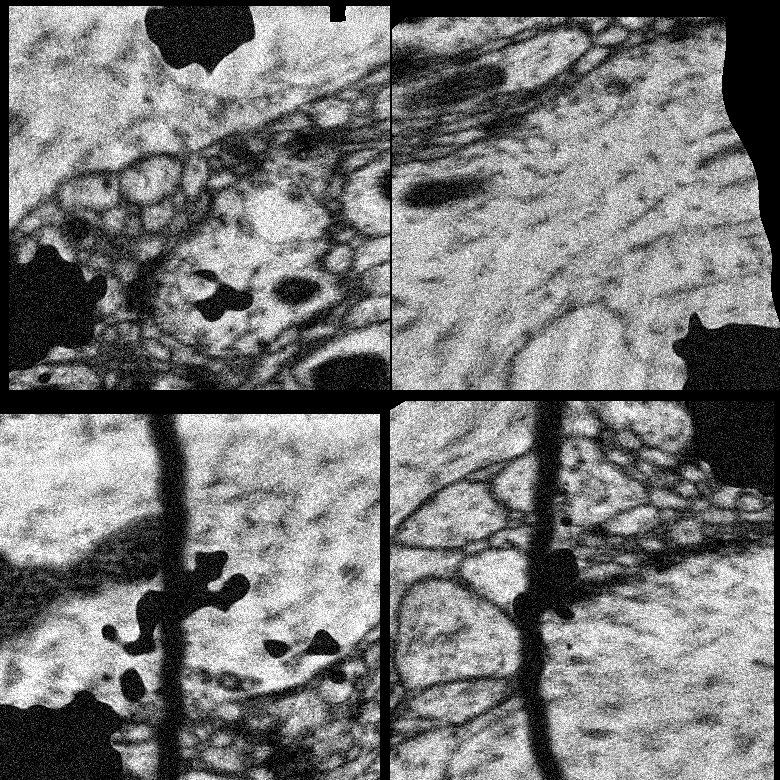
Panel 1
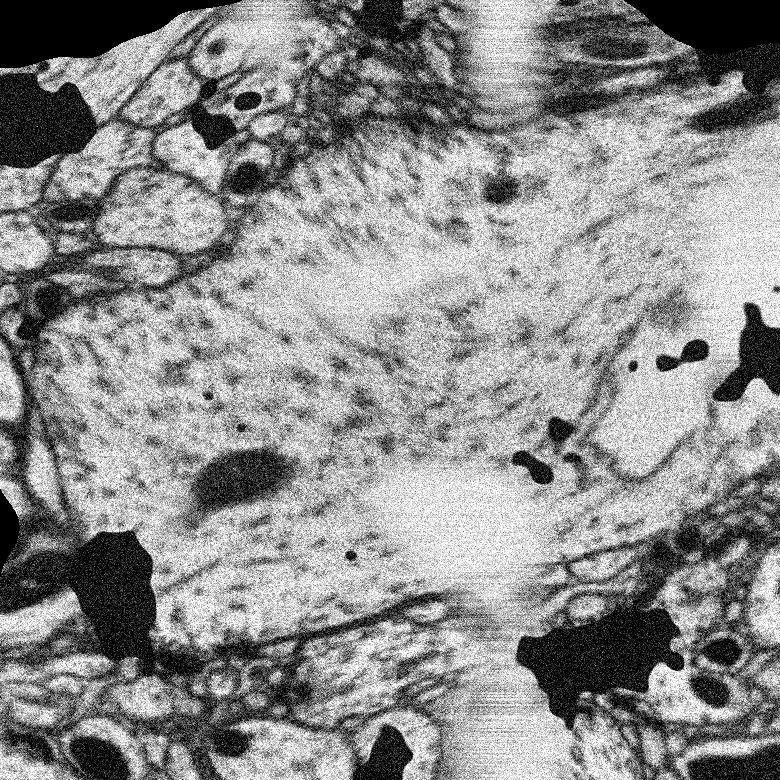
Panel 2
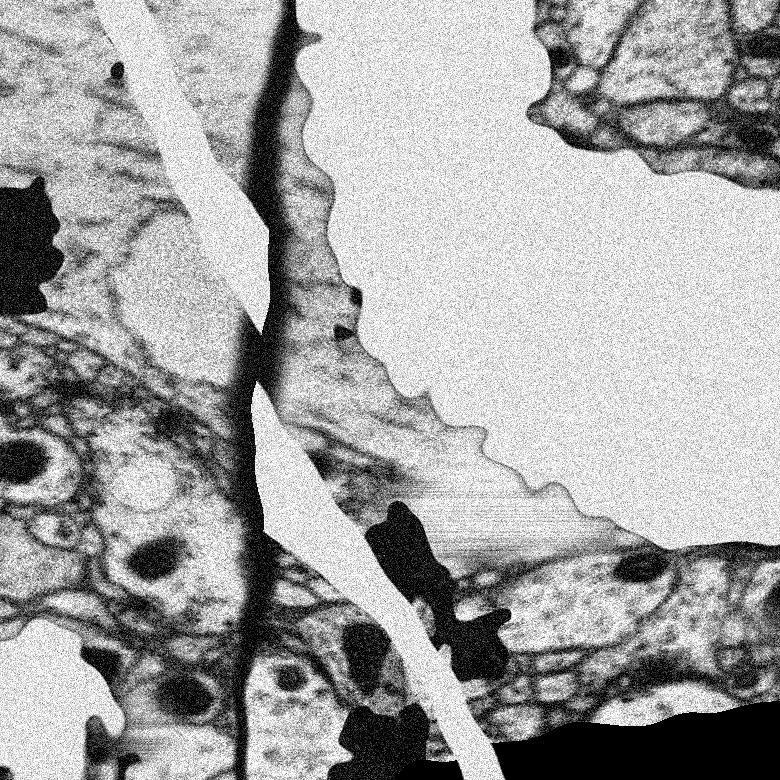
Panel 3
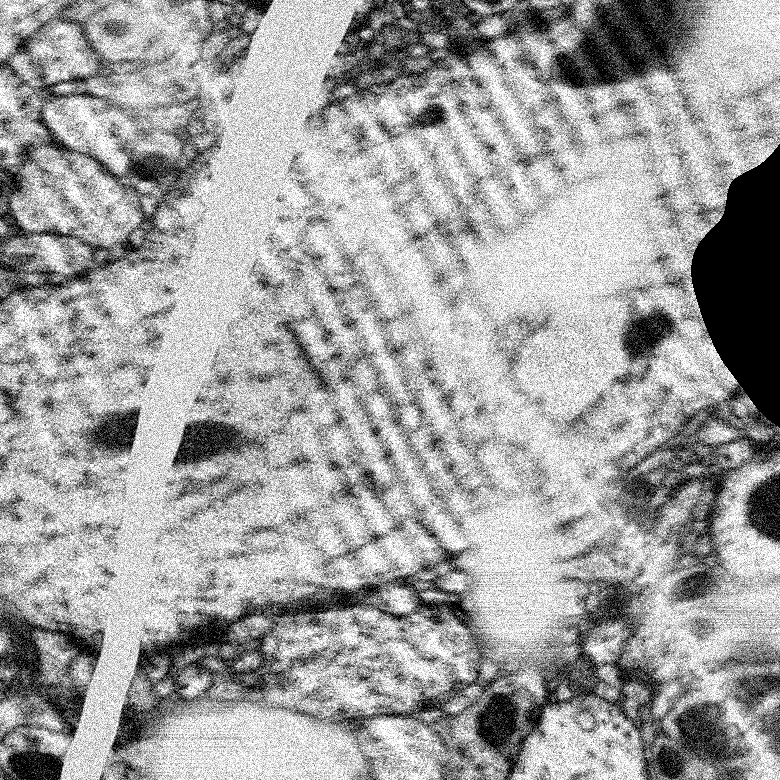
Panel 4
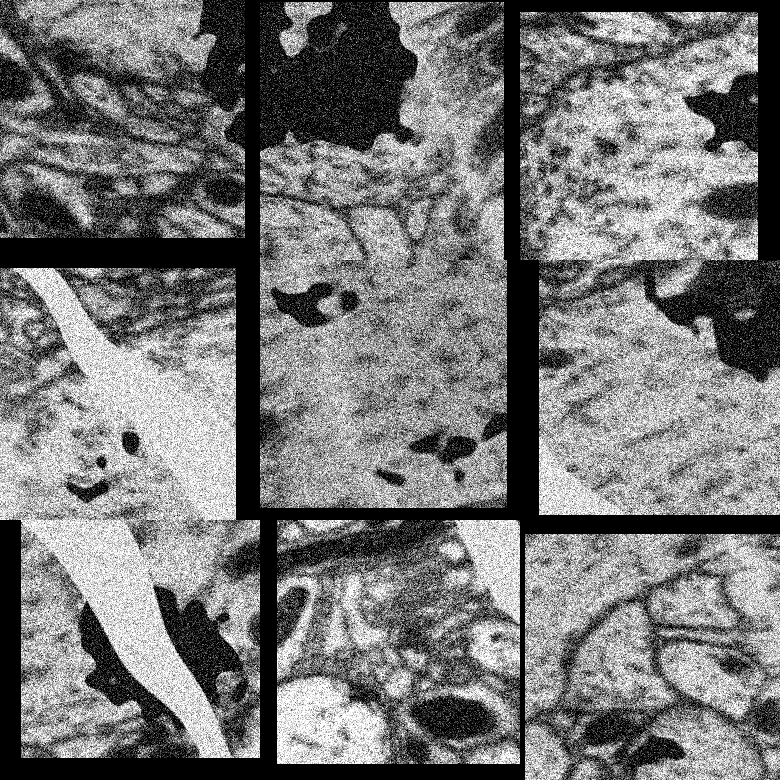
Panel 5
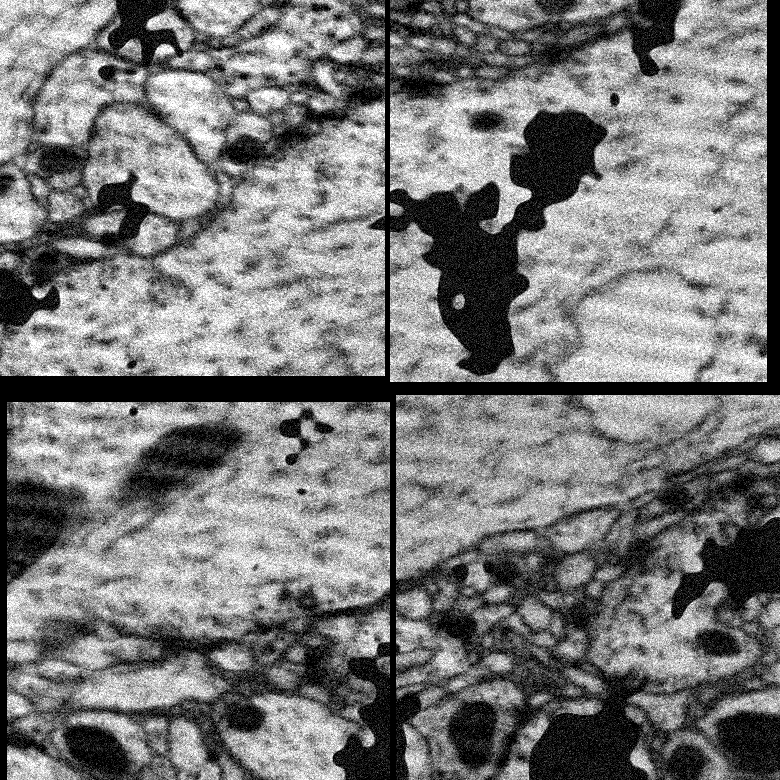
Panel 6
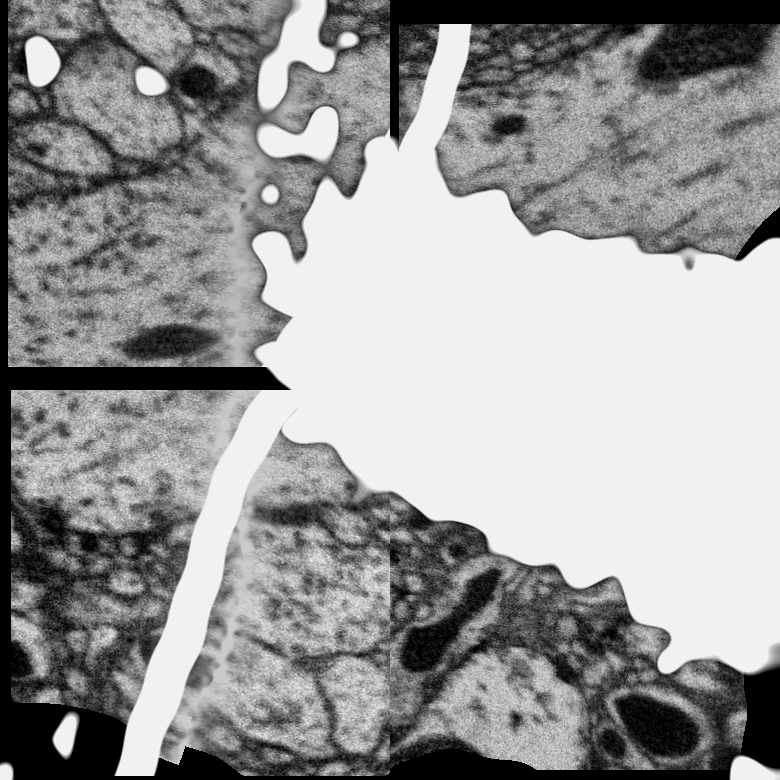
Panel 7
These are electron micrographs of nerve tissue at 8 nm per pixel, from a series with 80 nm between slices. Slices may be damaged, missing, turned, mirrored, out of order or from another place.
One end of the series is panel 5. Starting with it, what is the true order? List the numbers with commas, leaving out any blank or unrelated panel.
5, 7, 4, 2, 6, 1, 3

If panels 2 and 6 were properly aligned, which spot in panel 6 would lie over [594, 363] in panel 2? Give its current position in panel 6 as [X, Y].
[575, 298]

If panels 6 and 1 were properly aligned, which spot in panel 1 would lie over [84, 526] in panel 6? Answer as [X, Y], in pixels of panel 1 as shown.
[55, 608]

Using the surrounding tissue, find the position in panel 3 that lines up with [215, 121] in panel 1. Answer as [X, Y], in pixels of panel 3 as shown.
[196, 403]

